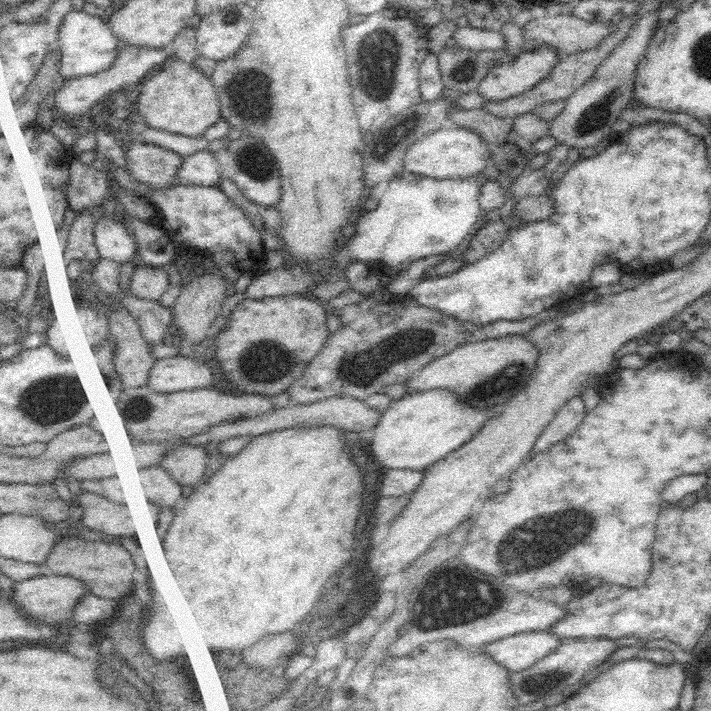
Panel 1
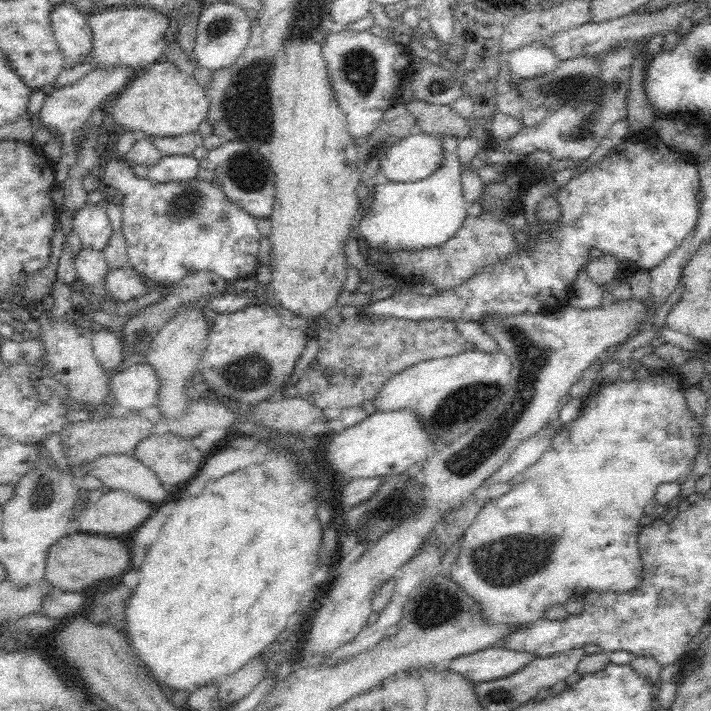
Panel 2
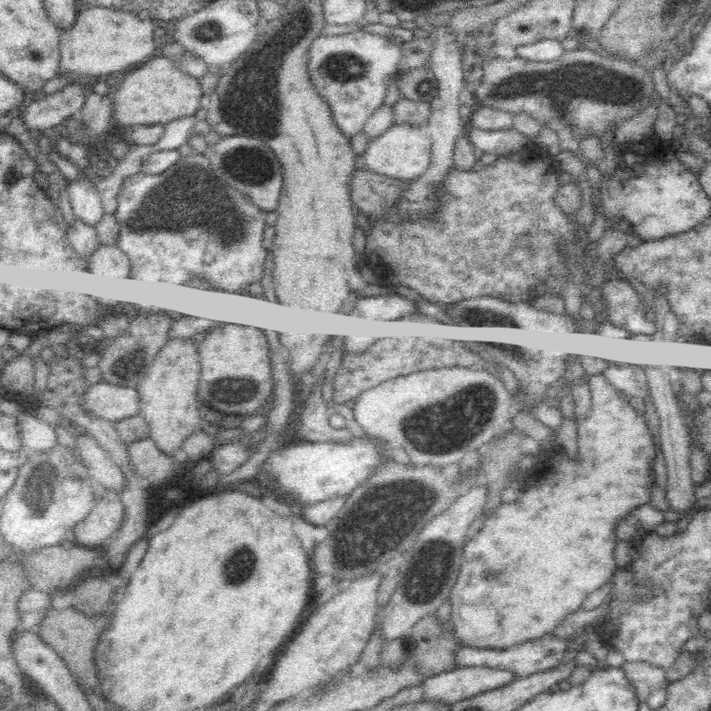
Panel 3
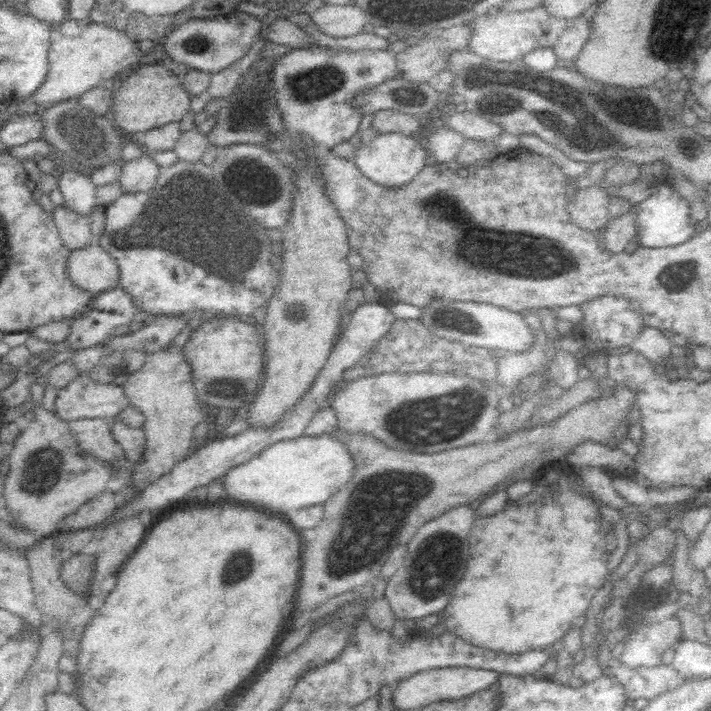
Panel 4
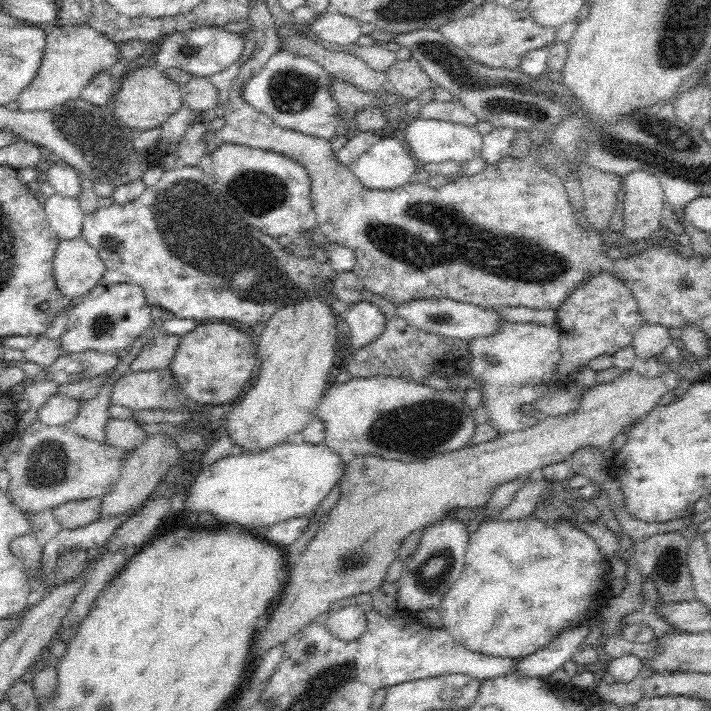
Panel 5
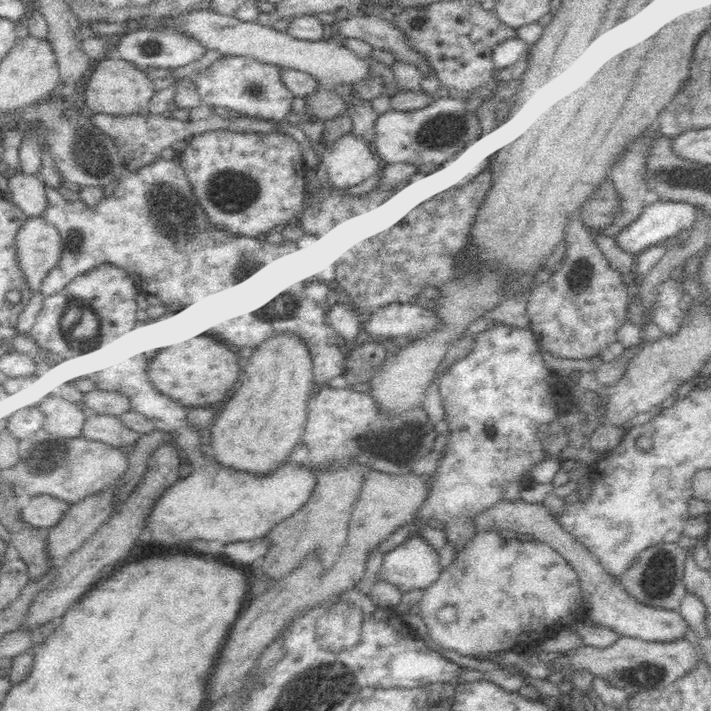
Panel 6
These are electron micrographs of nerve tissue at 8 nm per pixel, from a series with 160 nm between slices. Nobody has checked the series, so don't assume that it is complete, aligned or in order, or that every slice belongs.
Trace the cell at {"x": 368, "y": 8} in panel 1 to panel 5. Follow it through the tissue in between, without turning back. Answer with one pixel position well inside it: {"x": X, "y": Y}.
{"x": 334, "y": 28}

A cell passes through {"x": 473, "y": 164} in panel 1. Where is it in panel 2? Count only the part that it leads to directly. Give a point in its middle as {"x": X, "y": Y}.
{"x": 414, "y": 158}

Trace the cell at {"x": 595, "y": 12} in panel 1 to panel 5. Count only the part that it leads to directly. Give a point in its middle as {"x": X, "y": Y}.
{"x": 499, "y": 38}

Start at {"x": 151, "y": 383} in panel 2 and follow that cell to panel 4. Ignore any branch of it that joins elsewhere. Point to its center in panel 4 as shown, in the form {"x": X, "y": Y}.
{"x": 82, "y": 398}

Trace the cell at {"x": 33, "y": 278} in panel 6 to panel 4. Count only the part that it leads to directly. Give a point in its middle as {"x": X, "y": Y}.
{"x": 92, "y": 269}

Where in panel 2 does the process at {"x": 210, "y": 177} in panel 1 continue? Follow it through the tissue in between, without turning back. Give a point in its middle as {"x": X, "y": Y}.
{"x": 171, "y": 168}

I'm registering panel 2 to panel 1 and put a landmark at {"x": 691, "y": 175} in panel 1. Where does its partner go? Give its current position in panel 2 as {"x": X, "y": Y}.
{"x": 683, "y": 178}

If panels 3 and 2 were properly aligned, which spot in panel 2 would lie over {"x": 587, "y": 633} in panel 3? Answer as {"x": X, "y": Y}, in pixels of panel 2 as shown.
{"x": 587, "y": 629}

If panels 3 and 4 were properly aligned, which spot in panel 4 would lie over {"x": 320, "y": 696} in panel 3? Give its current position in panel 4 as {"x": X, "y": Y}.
{"x": 321, "y": 687}

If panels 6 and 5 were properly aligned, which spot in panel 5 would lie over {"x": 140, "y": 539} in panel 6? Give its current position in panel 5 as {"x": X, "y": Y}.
{"x": 157, "y": 535}

